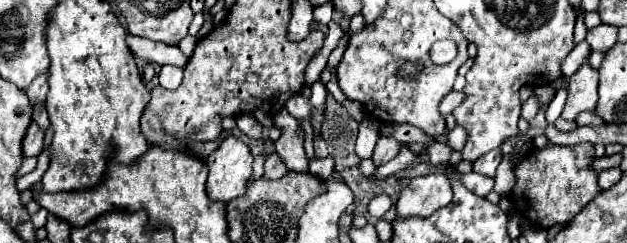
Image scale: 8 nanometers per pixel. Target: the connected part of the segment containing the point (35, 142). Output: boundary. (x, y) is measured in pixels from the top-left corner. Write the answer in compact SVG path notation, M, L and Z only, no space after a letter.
M36 121L30 123L28 131L26 131L26 137L24 137L24 155L30 157L30 155L38 155L42 151L42 145L44 145L44 131L38 127Z

